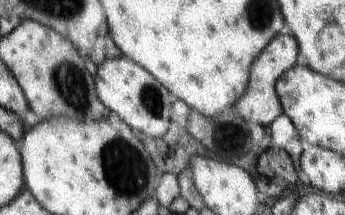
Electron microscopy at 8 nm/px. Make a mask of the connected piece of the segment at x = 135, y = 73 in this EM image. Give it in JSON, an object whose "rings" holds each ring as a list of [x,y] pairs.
{"rings":[[[124,56],[106,60],[102,66],[98,66],[94,84],[100,102],[110,112],[118,114],[134,132],[152,138],[162,138],[166,134],[171,123],[171,106],[177,98],[145,68]]]}

